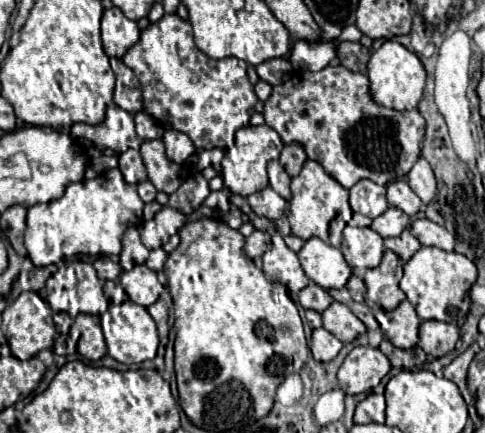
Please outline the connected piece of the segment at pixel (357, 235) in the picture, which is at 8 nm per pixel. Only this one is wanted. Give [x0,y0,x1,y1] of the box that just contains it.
[342,225,384,271]

